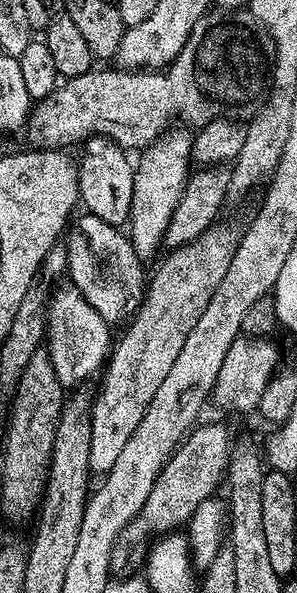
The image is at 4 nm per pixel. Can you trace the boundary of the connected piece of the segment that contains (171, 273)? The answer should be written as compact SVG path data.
M220 226L209 227L194 241L190 241L182 247L173 248L168 253L168 256L161 261L160 268L153 275L151 272L146 294L127 324L128 332L117 343L115 340L102 372L104 388L101 389L100 396L97 399L93 398L90 403L92 428L90 429L88 469L93 476L103 477L108 474L110 469L114 469L114 461L118 461L122 448L125 447L126 441L130 441L138 421L142 421L150 401L154 401L154 393L158 393L158 385L162 385L166 373L170 373L170 365L174 365L174 357L178 357L178 353L182 353L182 345L186 341L190 329L194 329L198 317L202 317L210 297L218 289L218 281L222 281L222 277L226 277L226 269L230 269L230 261L240 244L241 232L235 231L232 227Z

